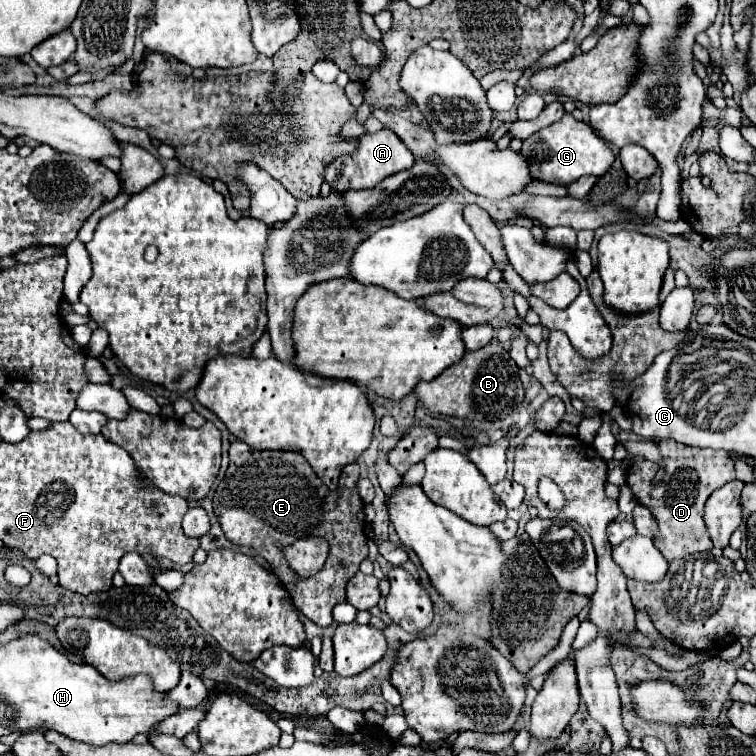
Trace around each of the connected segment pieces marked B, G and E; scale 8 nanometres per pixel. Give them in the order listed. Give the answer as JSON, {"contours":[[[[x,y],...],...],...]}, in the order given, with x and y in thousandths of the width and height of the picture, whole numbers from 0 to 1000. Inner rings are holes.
{"contours":[[[[647,454],[634,464],[615,467],[607,480],[589,488],[573,504],[557,504],[549,522],[570,546],[623,557],[657,557],[679,546],[679,541],[692,533],[694,515],[687,501],[687,485],[673,472],[673,464],[660,454]]],[[[747,149],[742,160],[726,165],[726,168],[718,168],[710,176],[705,176],[702,181],[697,181],[692,187],[689,202],[702,216],[705,231],[710,237],[716,237],[721,242],[734,242],[734,245],[753,245],[771,231],[795,234],[813,213],[813,205],[806,197],[803,187],[790,181],[790,176],[784,176],[782,165],[776,165],[774,160],[763,160],[753,149]]],[[[311,583],[303,591],[303,618],[298,634],[284,647],[282,673],[298,710],[313,721],[335,724],[348,739],[353,739],[361,755],[366,755],[366,761],[382,776],[390,803],[422,829],[438,827],[440,803],[456,795],[456,774],[475,755],[475,745],[485,737],[485,718],[478,700],[483,697],[483,679],[480,663],[472,652],[472,636],[475,615],[462,612],[454,618],[448,647],[435,649],[398,599],[340,597],[321,583]],[[462,684],[472,684],[470,689],[478,689],[478,710],[470,708],[472,700],[467,700],[467,713],[462,713]],[[393,708],[425,708],[435,720],[427,753],[409,766],[393,766],[390,758],[377,747],[377,737],[369,726],[369,721],[388,718]]]]}

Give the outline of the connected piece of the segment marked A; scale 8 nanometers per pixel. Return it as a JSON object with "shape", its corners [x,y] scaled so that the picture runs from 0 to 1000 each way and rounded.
{"shape":[[[504,171],[475,181],[472,202],[464,202],[440,213],[440,218],[435,218],[433,224],[433,239],[438,242],[440,253],[451,253],[451,255],[462,250],[488,250],[504,242],[509,234],[525,229],[528,224],[541,224],[541,221],[544,221],[544,200],[517,171]]]}

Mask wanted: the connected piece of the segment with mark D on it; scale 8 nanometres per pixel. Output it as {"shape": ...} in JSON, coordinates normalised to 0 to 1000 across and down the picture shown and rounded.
{"shape":[[[877,581],[869,586],[877,610],[880,610],[880,631],[874,642],[861,642],[861,634],[872,623],[872,615],[864,610],[845,610],[832,618],[829,626],[829,642],[835,644],[837,655],[848,668],[853,668],[861,681],[869,689],[872,705],[864,713],[869,726],[877,731],[882,742],[890,742],[896,737],[906,737],[909,731],[927,731],[940,729],[943,718],[935,708],[933,692],[930,692],[930,671],[938,655],[956,644],[959,639],[972,634],[970,607],[959,597],[943,597],[943,594],[925,594],[925,591],[909,591],[885,581]]]}

